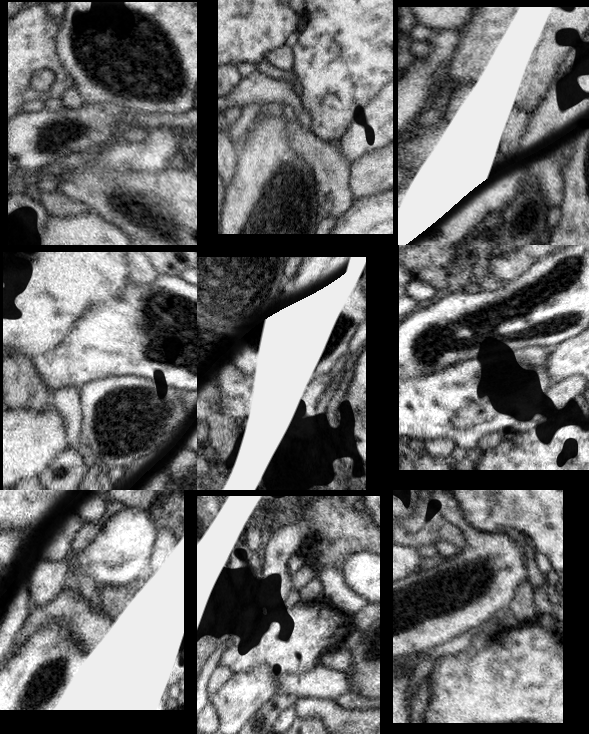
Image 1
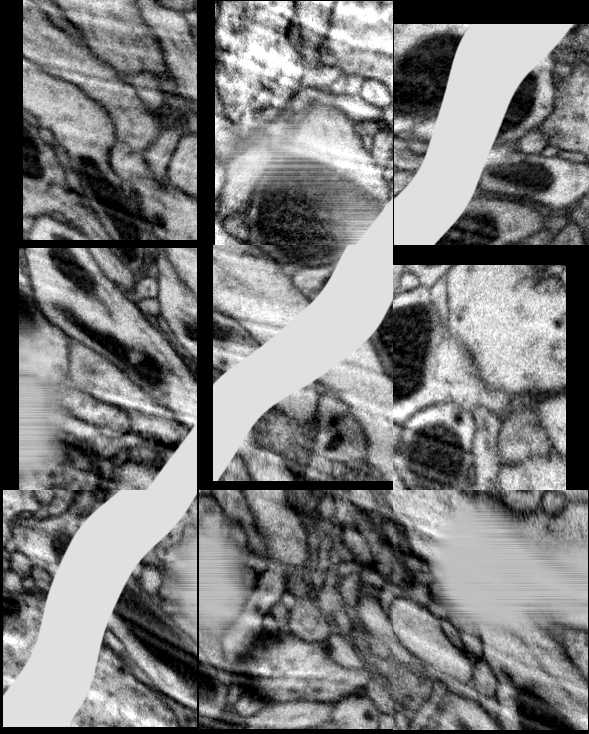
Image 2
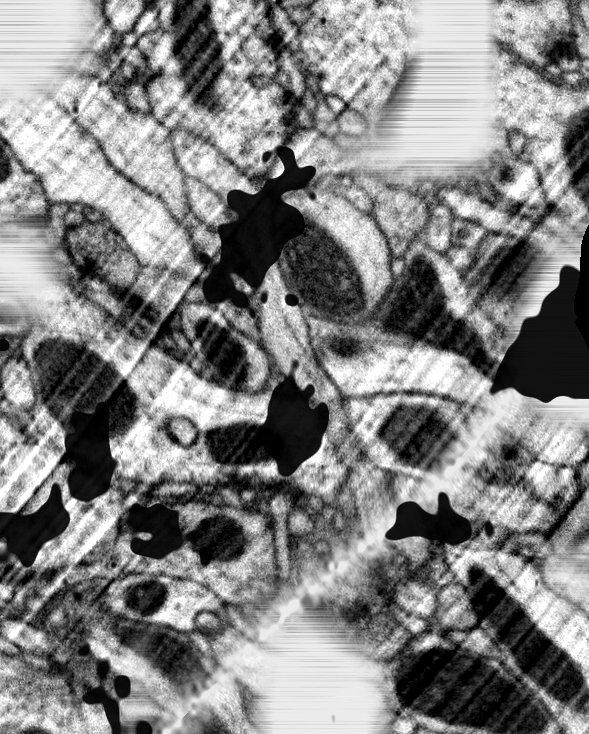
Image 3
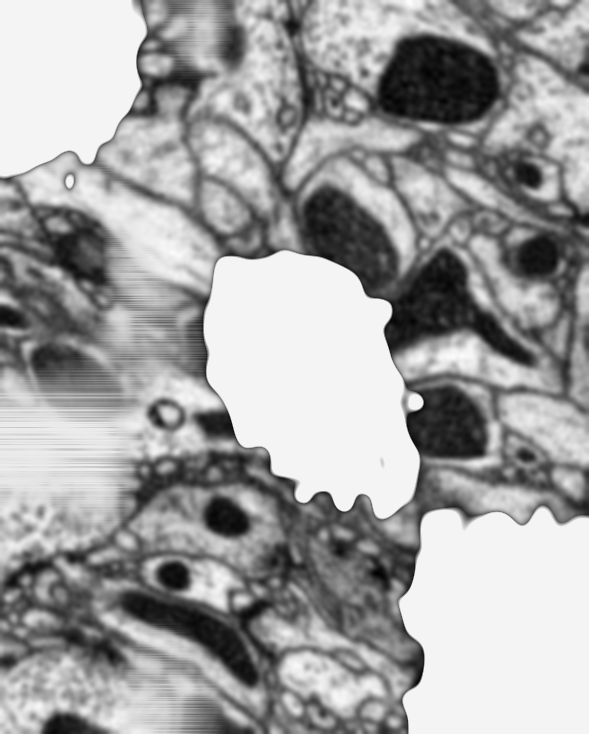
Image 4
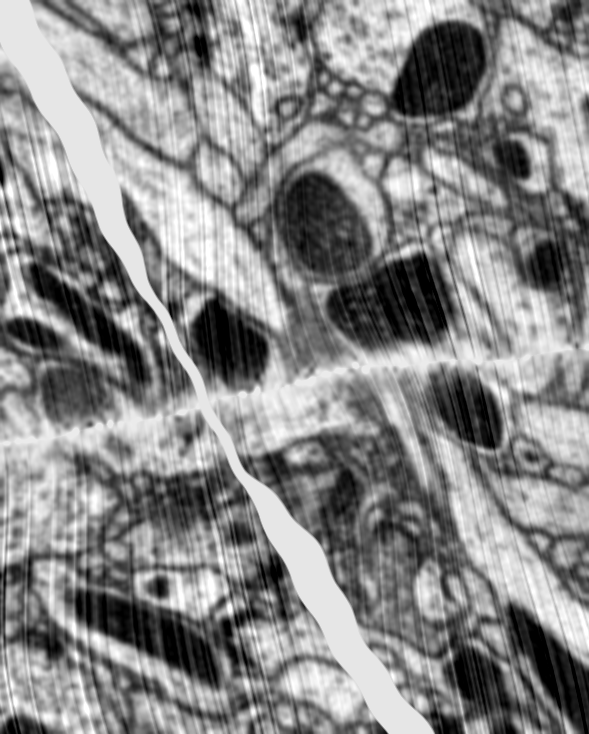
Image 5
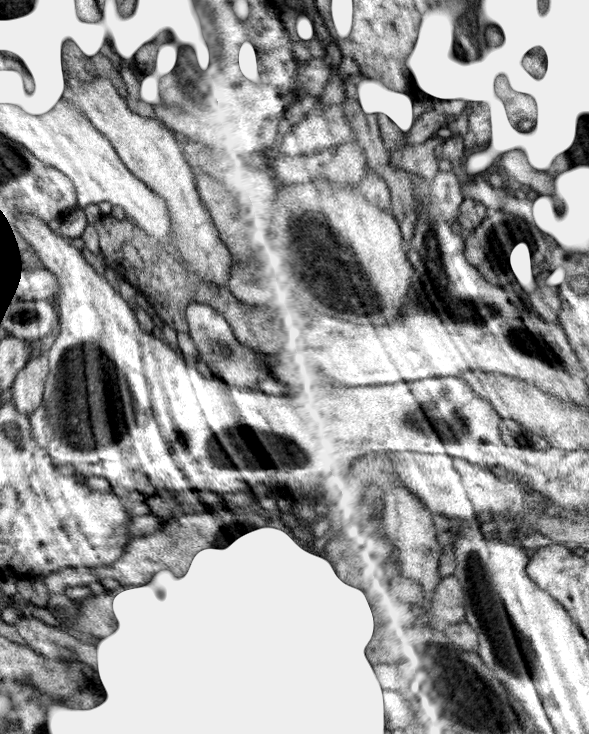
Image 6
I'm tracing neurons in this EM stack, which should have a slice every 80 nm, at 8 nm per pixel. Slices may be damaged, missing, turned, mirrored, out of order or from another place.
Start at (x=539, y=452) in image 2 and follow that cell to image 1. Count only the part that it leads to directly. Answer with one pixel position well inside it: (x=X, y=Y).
(x=21, y=388)

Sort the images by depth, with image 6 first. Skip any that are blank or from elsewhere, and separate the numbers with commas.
6, 3, 4, 5, 1, 2

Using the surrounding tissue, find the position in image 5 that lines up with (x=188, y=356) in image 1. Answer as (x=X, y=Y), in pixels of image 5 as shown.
(x=403, y=327)

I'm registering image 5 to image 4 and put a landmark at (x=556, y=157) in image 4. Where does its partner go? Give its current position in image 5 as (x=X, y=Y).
(x=542, y=135)

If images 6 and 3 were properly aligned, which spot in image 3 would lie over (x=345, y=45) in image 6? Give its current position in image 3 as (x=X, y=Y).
(x=333, y=80)

